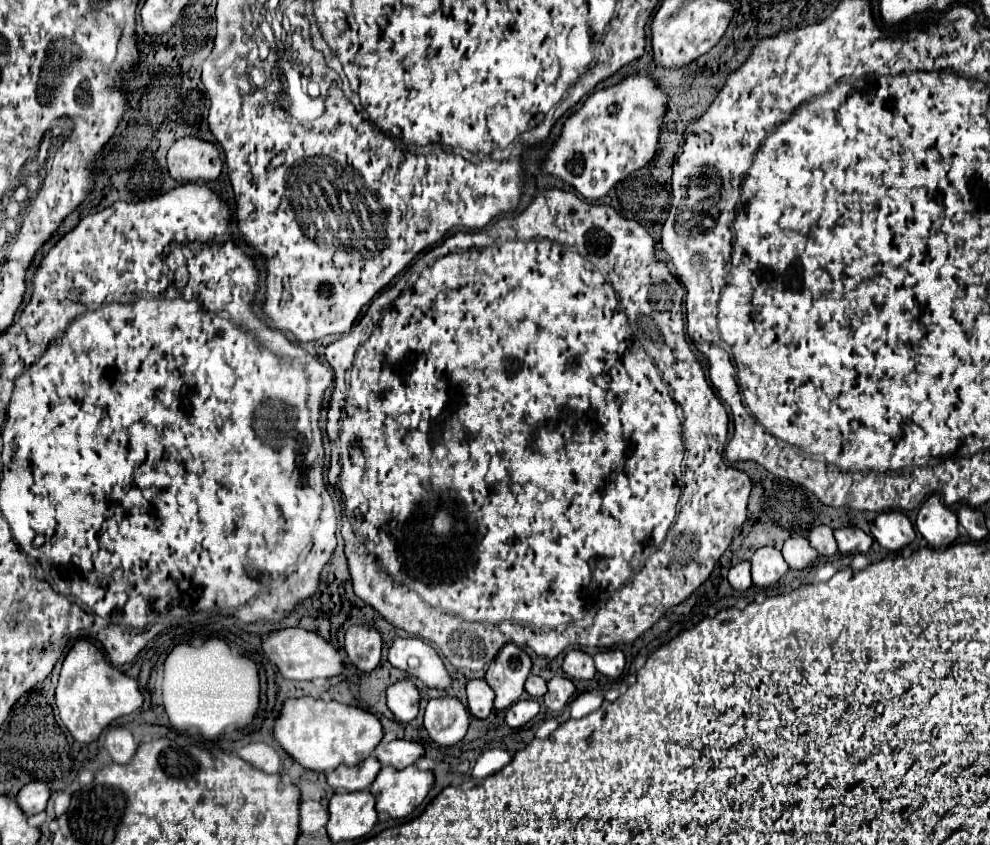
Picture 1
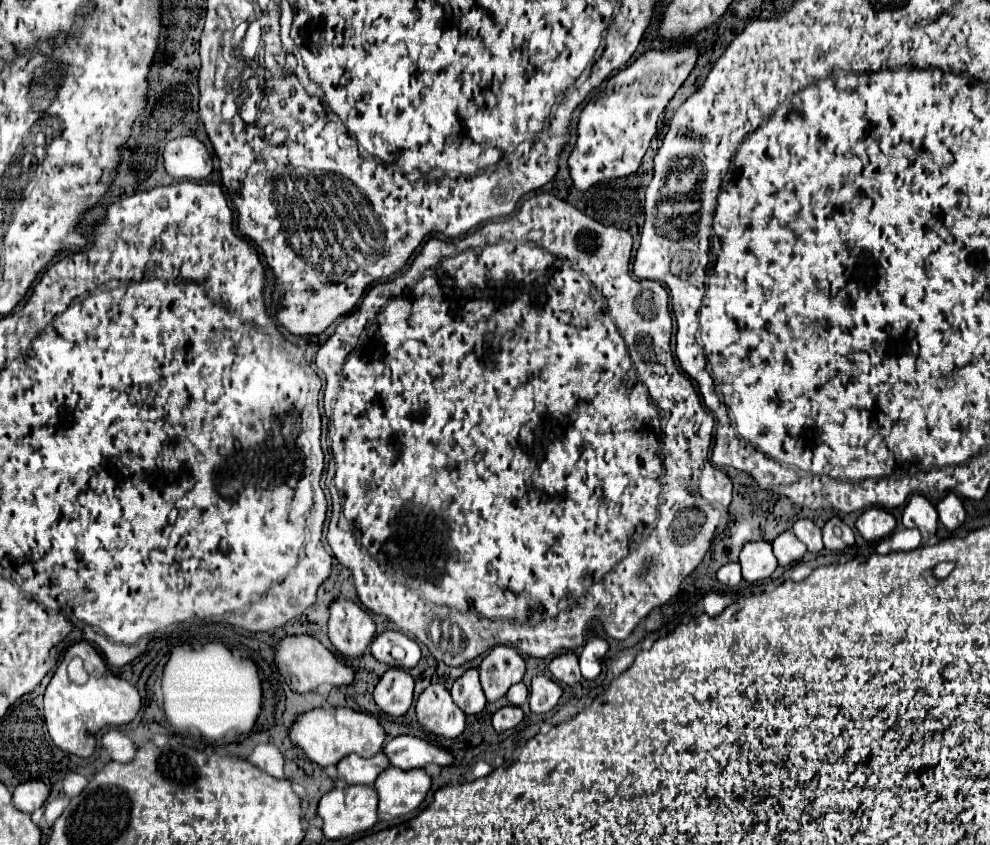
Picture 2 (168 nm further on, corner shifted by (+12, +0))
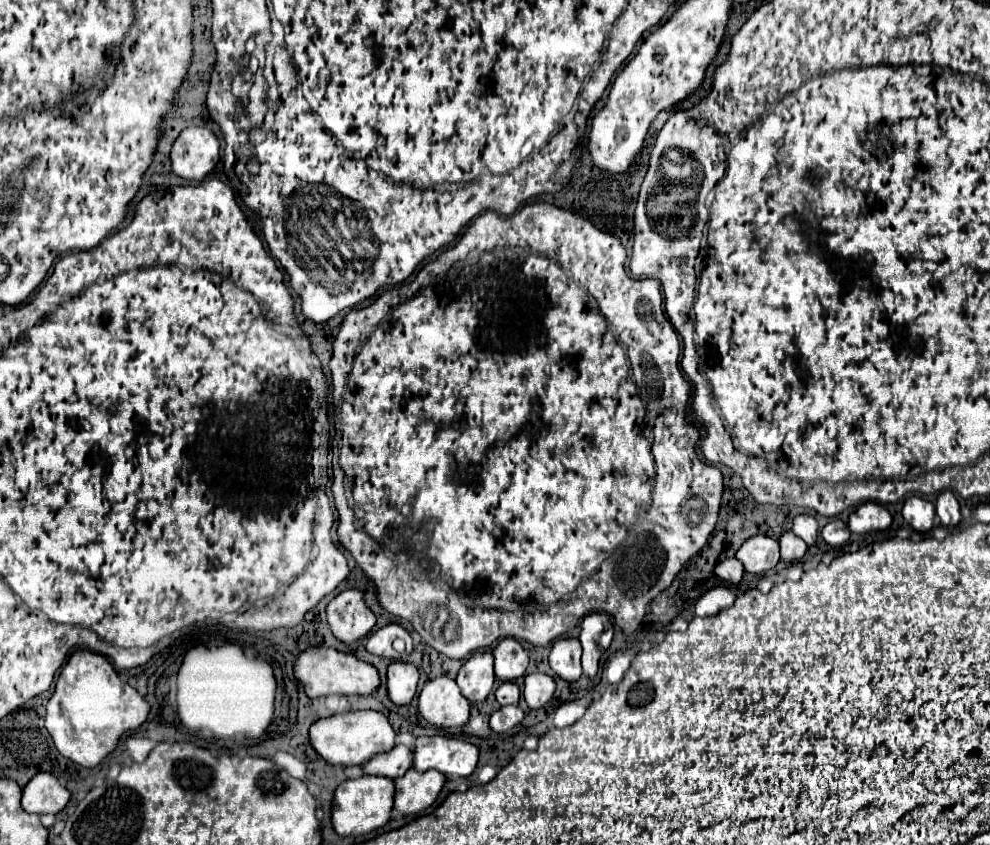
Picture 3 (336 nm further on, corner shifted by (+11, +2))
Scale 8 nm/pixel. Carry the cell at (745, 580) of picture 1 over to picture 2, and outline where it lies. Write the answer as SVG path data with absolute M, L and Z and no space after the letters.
M730 562L726 566L722 566L718 570L718 580L724 586L738 586L742 582L742 574L740 574L740 564L738 562Z

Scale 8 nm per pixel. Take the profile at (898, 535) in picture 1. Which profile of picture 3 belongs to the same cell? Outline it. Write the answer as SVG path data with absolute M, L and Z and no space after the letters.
M875 502L861 504L849 516L849 528L851 528L851 532L857 532L857 534L885 530L891 526L891 522L893 522L893 518L891 518L889 510L883 508L881 504L875 504Z

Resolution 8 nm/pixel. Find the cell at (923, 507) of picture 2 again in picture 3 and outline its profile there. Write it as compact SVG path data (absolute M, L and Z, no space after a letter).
M911 496L905 500L903 518L915 532L929 532L933 528L935 506L919 496Z

